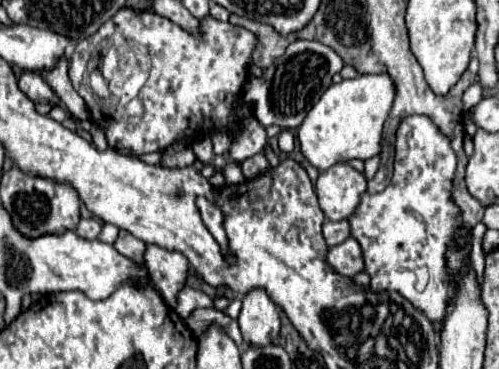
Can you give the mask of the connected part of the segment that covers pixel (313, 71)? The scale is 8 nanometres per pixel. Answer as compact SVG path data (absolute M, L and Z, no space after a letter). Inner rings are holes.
M295 41L287 47L285 55L275 59L271 67L263 71L263 77L251 77L243 91L243 101L255 101L255 117L263 127L279 125L281 129L299 127L311 111L311 107L319 101L319 95L327 91L332 83L339 83L342 77L339 73L343 69L343 59L327 45L319 41Z

